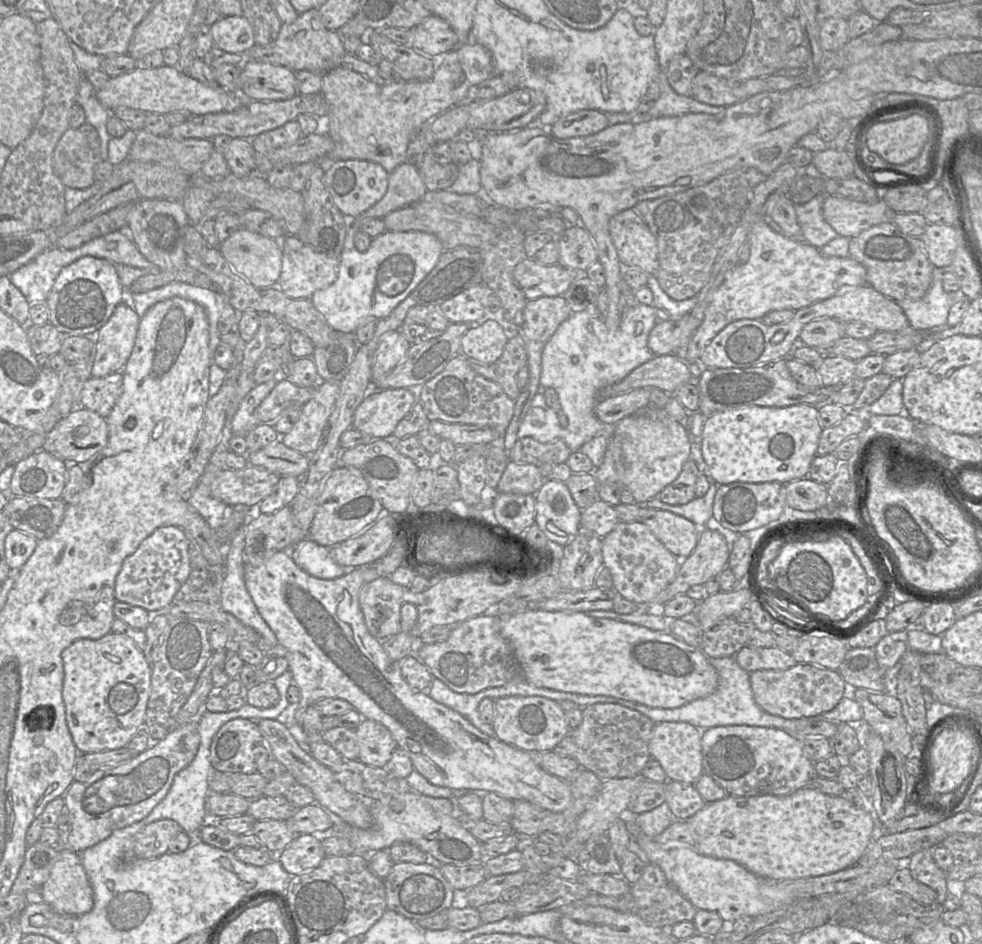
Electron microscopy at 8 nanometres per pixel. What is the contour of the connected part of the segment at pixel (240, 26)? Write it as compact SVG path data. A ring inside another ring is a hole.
M243 15L222 16L210 30L213 45L226 52L247 54L255 46L252 26Z

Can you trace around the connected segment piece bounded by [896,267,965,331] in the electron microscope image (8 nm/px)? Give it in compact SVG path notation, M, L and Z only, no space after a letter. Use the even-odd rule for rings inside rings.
M934 267L931 286L923 298L896 301L912 328L933 331L945 327L951 306L959 297L965 296L961 289L954 293L947 293L943 289L945 271L946 269Z

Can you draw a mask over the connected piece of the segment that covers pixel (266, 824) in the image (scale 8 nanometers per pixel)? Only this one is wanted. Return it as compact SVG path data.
M284 820L256 821L249 833L253 834L272 853L272 859L277 859L277 854L296 837Z

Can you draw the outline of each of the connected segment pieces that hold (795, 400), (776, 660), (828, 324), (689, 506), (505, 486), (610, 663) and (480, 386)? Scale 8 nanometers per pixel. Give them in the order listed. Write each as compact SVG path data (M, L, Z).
M787 359L748 368L707 368L696 380L699 388L699 411L705 416L742 407L787 407L798 404L821 406L829 402L834 388L811 388L798 383L791 375Z
M745 645L734 658L738 665L749 673L757 670L784 671L797 663L791 653L776 646L756 648Z
M834 318L812 320L802 328L799 343L818 351L826 351L845 336L845 323Z
M707 467L703 474L709 479L710 487L705 496L695 498L684 505L670 505L662 502L659 498L648 501L645 506L651 509L669 511L682 516L693 522L699 529L706 529L706 523L713 516L713 504L717 493L718 486L722 484L716 483L713 479L709 468Z
M509 461L497 485L498 493L535 495L545 482L539 467Z
M533 609L516 612L501 620L501 635L512 646L525 680L536 687L589 695L615 697L652 708L677 708L707 697L718 686L718 673L708 657L696 647L663 631L607 618L594 618L585 612L549 612Z
M458 354L450 360L442 372L423 384L419 401L429 421L488 426L498 433L499 438L507 429L515 406L515 401L506 395L499 384L476 373L471 368L468 359L462 354Z

